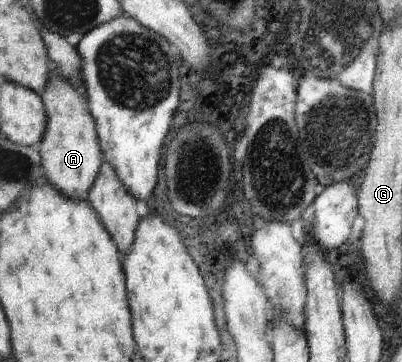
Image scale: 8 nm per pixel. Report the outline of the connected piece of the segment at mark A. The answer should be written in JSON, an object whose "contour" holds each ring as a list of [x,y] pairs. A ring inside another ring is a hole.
{"contour":[[[56,67],[51,70],[51,77],[45,90],[37,94],[41,96],[47,114],[47,128],[43,140],[37,145],[45,178],[65,198],[86,200],[103,160],[96,124],[88,112],[86,97],[71,81],[61,78]]]}

